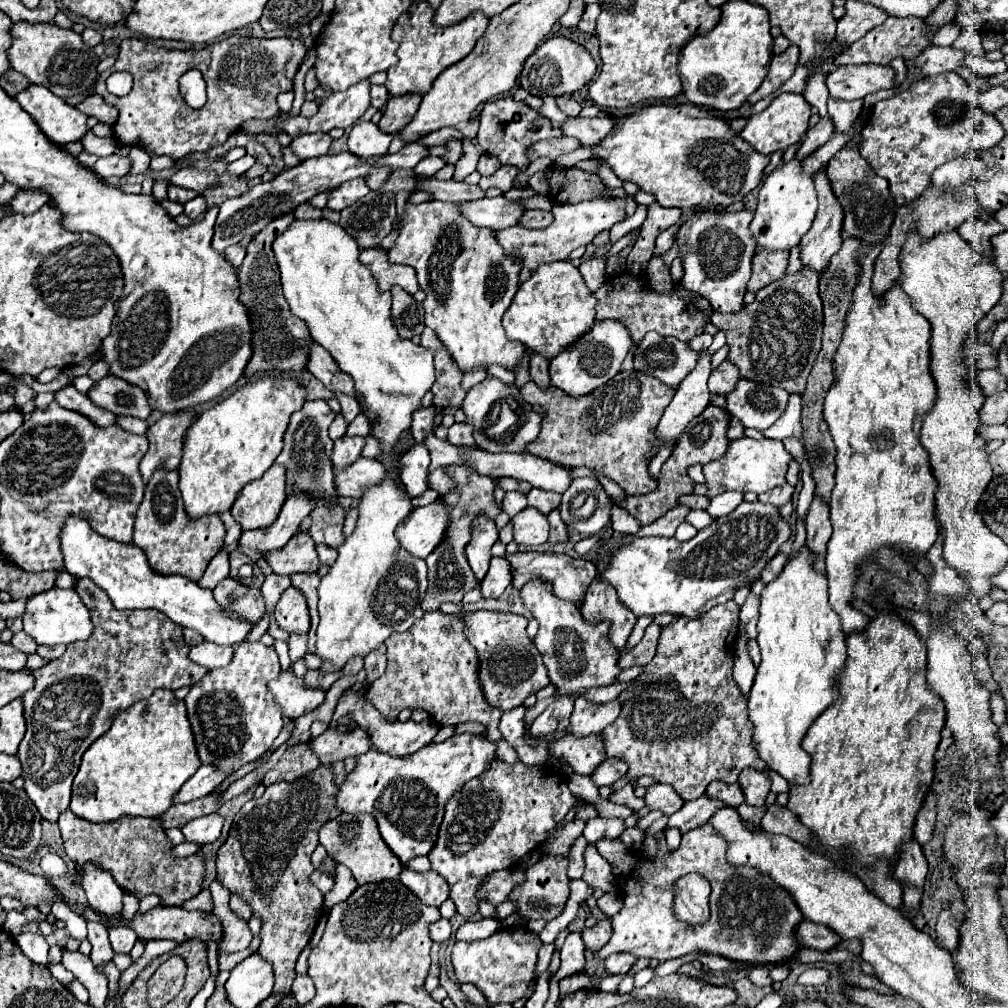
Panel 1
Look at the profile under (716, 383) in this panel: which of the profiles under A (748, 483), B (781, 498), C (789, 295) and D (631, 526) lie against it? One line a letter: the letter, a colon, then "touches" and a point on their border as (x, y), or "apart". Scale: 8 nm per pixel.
A: apart
B: apart
C: touches (736, 366)
D: apart

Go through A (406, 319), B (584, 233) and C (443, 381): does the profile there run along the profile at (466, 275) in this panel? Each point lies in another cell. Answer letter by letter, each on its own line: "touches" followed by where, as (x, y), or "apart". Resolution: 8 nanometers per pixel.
A: touches (424, 314)
B: touches (504, 251)
C: touches (445, 349)

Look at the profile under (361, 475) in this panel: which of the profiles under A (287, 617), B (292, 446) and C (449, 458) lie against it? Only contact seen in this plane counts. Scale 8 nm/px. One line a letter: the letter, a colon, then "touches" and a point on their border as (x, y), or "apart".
A: apart
B: touches (336, 487)
C: apart

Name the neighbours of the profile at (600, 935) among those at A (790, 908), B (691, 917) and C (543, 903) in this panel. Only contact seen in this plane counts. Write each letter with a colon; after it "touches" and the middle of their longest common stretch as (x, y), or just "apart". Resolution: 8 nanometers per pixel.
A: touches (609, 938)
B: apart
C: apart

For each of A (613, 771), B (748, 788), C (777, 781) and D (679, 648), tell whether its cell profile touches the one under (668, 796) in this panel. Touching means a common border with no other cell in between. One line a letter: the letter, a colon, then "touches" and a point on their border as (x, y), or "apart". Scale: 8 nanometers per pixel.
A: apart
B: apart
C: apart
D: touches (673, 789)

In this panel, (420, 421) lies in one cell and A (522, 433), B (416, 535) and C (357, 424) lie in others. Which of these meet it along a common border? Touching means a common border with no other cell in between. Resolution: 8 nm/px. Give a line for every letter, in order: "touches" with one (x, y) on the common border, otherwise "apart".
A: apart
B: apart
C: apart

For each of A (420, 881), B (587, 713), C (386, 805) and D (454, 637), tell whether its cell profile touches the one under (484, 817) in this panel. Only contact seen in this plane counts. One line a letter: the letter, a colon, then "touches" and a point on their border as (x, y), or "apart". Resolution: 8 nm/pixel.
A: touches (443, 879)
B: apart
C: touches (452, 797)
D: touches (508, 763)

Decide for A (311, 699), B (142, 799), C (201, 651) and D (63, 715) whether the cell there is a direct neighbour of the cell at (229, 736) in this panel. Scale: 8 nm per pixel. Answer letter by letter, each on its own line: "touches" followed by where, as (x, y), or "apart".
A: touches (272, 695)
B: touches (192, 732)
C: touches (227, 664)
D: touches (199, 680)

